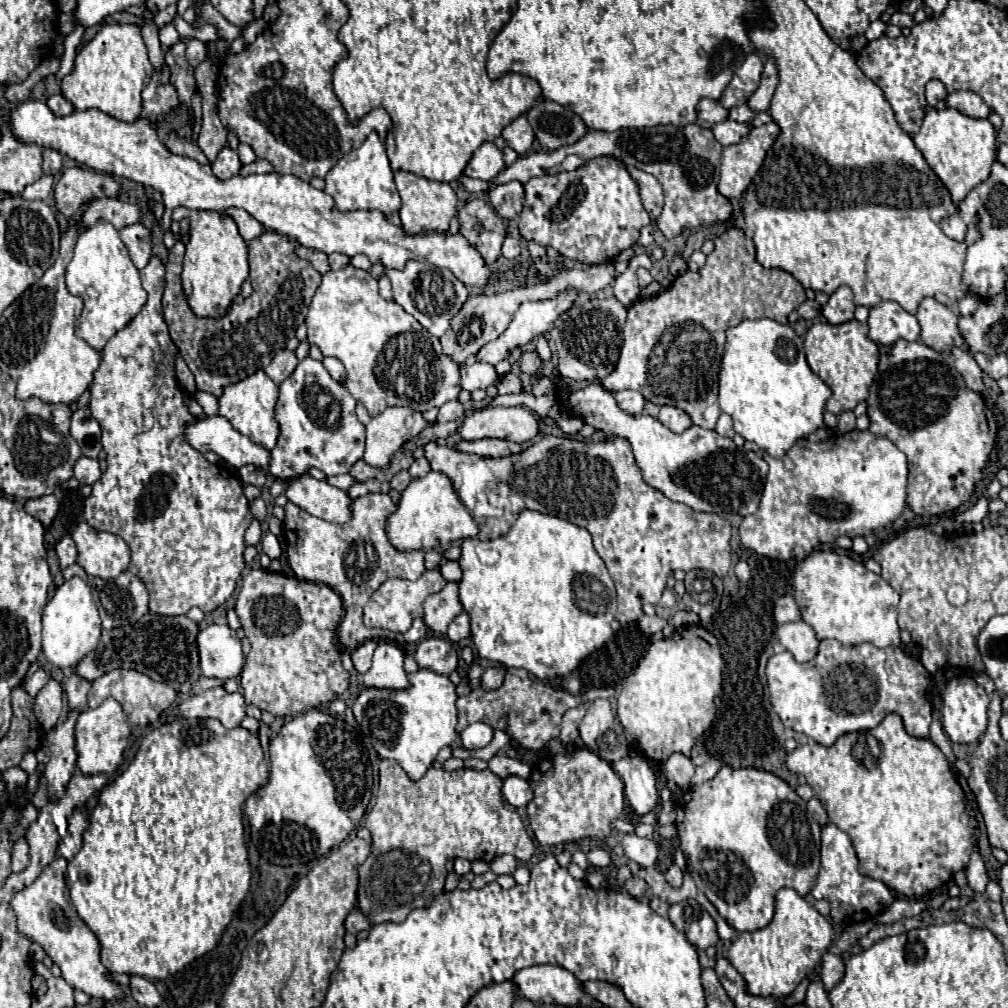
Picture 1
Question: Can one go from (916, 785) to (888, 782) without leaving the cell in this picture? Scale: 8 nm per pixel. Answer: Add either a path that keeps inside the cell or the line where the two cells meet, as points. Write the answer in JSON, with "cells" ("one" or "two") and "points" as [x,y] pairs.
{"cells":"one","points":[[916,784]]}

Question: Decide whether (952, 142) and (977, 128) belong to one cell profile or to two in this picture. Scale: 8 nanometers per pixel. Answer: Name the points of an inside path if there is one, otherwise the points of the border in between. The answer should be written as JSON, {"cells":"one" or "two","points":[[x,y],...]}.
{"cells":"one","points":[[965,136]]}

